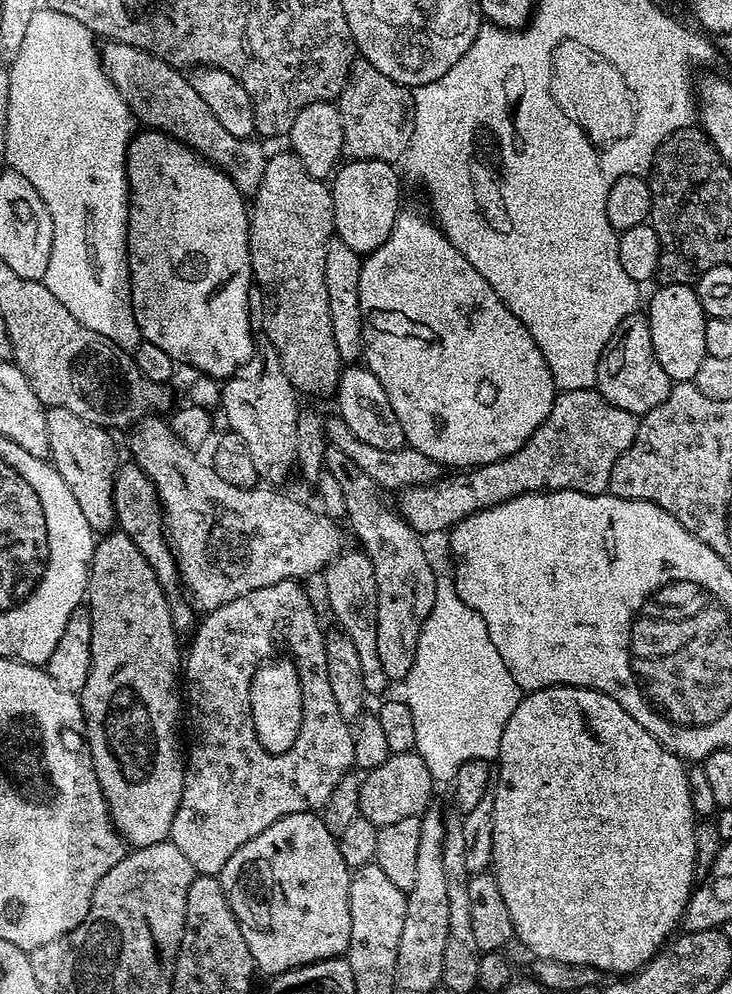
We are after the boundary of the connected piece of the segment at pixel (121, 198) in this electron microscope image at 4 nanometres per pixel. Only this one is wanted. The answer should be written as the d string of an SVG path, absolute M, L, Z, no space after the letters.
M44 6L36 11L34 18L30 18L30 26L26 26L26 39L22 42L22 50L18 50L18 58L10 62L10 114L6 118L6 158L7 167L13 172L22 174L34 190L46 202L50 210L50 222L52 223L52 245L50 246L50 266L46 266L46 274L42 281L48 287L50 294L87 326L94 330L94 334L102 334L102 338L110 338L118 346L129 350L135 350L142 339L138 330L138 322L134 318L132 309L132 275L128 273L128 143L132 141L137 131L138 121L133 116L130 106L118 94L114 82L104 72L104 66L100 62L100 48L97 37L82 22L62 14L58 10Z

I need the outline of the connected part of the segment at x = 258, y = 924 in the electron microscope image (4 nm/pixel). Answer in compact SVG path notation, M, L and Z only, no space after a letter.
M315 811L295 812L289 816L283 816L281 820L276 820L269 828L262 830L258 838L246 842L226 862L226 866L218 873L218 879L225 892L228 893L228 905L236 916L236 921L240 923L242 938L246 938L246 946L250 946L250 954L255 962L257 969L265 972L268 978L275 978L289 972L295 968L301 968L307 964L313 964L319 960L335 960L343 957L350 946L350 882L352 881L353 869L346 866L342 858L340 842L336 835L324 824L323 815Z

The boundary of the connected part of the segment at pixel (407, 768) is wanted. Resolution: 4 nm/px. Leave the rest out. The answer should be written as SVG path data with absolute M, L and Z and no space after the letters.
M415 750L391 753L386 762L382 762L382 766L369 768L363 773L360 781L360 815L366 817L378 830L390 826L390 822L398 822L401 818L421 817L433 803L432 787L434 781L430 770L426 770L426 762L422 762L422 758Z

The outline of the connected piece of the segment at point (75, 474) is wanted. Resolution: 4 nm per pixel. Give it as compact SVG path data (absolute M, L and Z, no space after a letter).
M48 408L46 411L46 431L50 437L50 463L62 474L62 482L70 494L78 501L78 507L90 530L97 534L107 534L117 527L116 511L114 510L114 478L118 467L116 460L116 444L112 441L113 433L107 428L98 426L94 422L86 422L86 418L78 418L78 414L61 408Z

